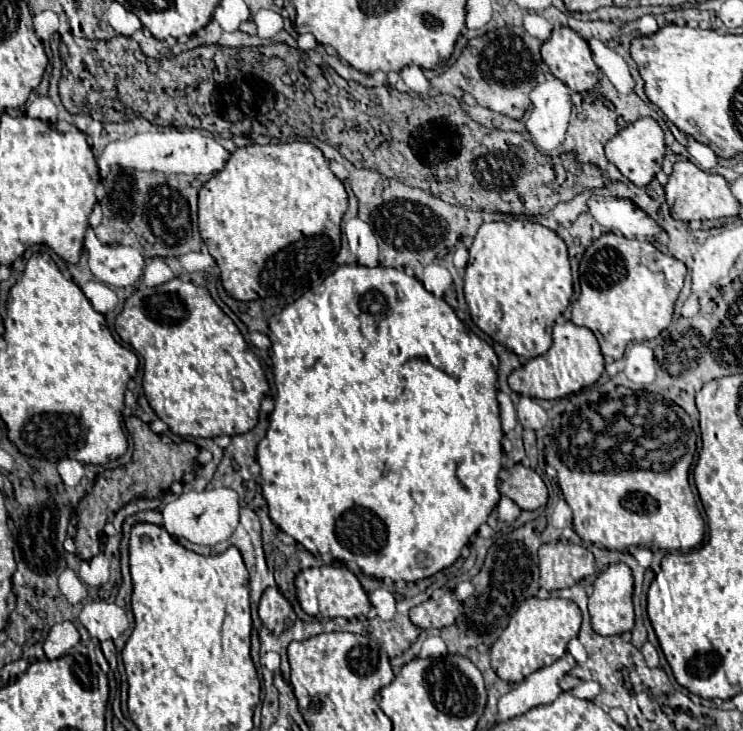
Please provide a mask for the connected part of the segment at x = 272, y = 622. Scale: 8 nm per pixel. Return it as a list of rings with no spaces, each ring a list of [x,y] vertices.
[[[269,587],[259,603],[259,617],[263,625],[273,633],[281,635],[285,629],[293,627],[297,621],[297,615],[293,611],[293,605],[289,599],[279,591],[279,587]]]

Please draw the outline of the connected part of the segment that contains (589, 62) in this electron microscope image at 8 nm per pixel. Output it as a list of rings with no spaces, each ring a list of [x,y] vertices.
[[[555,27],[541,47],[541,57],[551,73],[571,91],[585,93],[599,83],[599,69],[589,43],[569,27]]]

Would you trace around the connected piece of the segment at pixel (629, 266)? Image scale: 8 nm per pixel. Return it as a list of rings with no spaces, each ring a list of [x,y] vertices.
[[[603,233],[597,241],[593,241],[585,249],[579,273],[581,273],[581,295],[573,303],[571,321],[601,335],[613,347],[623,349],[629,341],[655,339],[663,329],[667,329],[687,269],[679,259],[675,259],[673,255],[665,255],[647,239],[627,239],[623,235]]]

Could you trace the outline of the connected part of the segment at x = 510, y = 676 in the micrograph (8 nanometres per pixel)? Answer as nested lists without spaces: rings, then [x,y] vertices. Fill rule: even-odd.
[[[529,597],[513,613],[507,629],[493,643],[491,667],[503,681],[519,683],[537,669],[547,667],[557,659],[561,659],[567,651],[567,643],[573,637],[577,637],[579,627],[581,627],[581,611],[573,601],[559,597],[549,597],[549,599]]]

